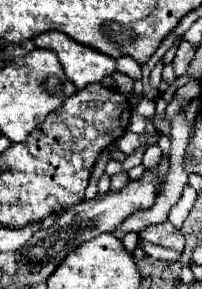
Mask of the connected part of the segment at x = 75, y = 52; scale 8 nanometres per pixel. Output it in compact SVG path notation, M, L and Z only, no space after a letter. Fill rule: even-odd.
M58 31L34 37L34 45L50 49L58 55L64 73L76 85L76 89L84 89L90 83L100 83L104 77L110 77L116 69L114 57L108 57L98 49L86 47Z

